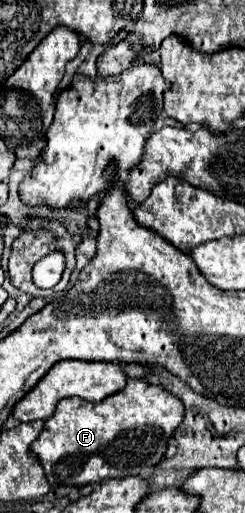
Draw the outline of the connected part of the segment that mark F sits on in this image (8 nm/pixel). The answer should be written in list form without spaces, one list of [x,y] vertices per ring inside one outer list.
[[[128,379],[128,387],[120,395],[106,397],[100,403],[88,403],[78,397],[62,399],[56,407],[56,413],[44,421],[40,437],[32,443],[30,451],[36,455],[38,463],[44,467],[44,473],[52,487],[84,487],[90,483],[102,483],[104,479],[124,479],[124,477],[150,477],[154,467],[160,463],[168,441],[172,439],[174,429],[184,419],[184,405],[172,393],[160,385],[150,385],[144,379]]]

